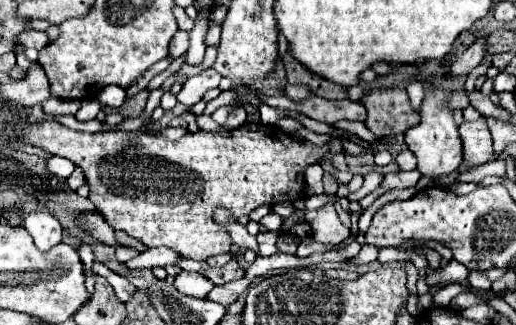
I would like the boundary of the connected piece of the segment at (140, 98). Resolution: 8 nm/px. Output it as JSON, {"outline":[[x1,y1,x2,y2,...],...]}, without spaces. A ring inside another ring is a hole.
{"outline":[[145,89,135,95,135,97,127,98,121,109,111,109,111,112,116,113,117,111,122,115,128,117,136,117,146,106,147,99,149,97,149,90]]}

